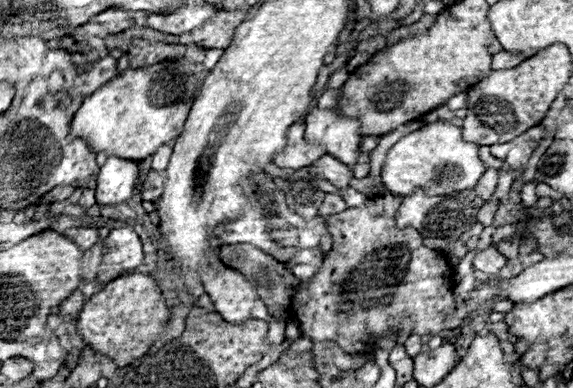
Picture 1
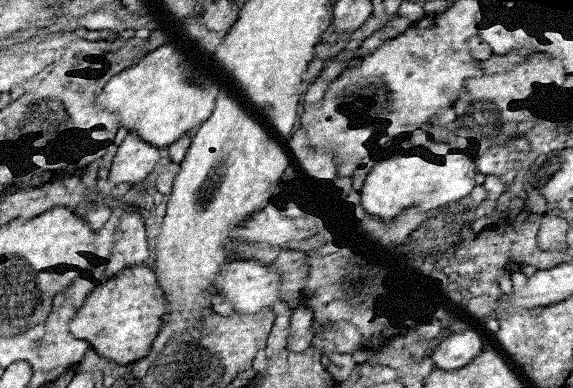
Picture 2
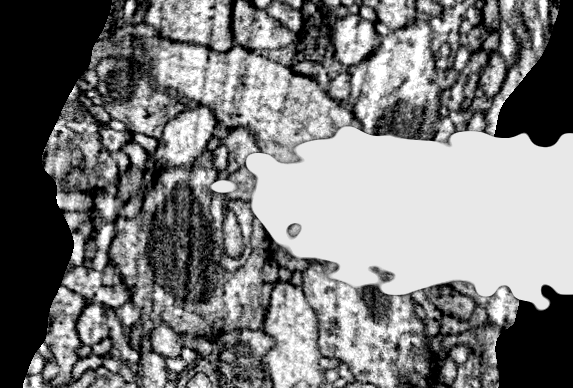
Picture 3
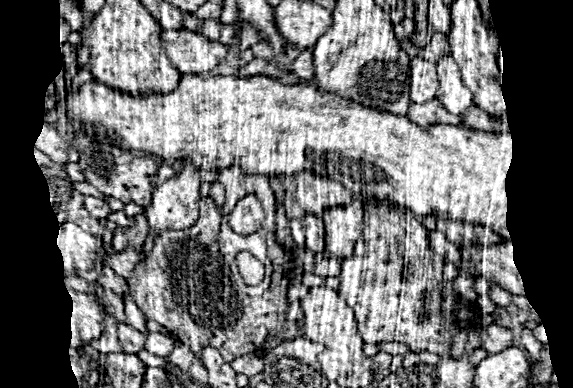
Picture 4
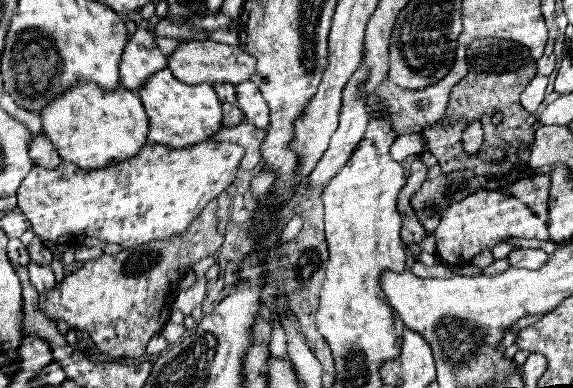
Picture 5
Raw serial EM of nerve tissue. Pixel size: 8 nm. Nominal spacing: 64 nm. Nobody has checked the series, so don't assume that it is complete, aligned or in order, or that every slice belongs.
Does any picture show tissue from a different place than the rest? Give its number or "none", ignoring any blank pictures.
5

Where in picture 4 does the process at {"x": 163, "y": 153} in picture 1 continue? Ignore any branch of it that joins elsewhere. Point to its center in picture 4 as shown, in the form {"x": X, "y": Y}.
{"x": 302, "y": 67}

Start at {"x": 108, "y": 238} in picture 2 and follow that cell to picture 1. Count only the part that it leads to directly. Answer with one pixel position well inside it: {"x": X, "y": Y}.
{"x": 91, "y": 260}

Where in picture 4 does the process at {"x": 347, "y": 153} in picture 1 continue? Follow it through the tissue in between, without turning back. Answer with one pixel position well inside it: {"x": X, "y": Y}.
{"x": 342, "y": 230}

